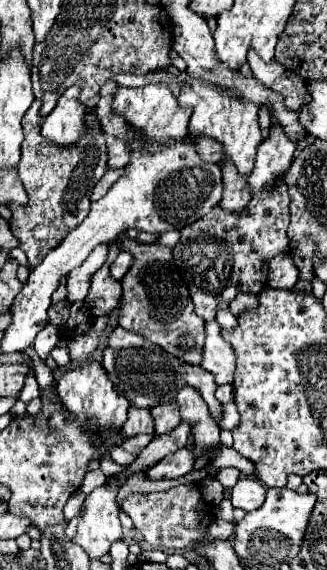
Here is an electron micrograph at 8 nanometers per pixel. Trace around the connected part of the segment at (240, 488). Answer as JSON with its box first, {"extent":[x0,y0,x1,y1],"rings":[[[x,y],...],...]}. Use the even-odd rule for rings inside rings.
{"extent":[232,478,266,512],"rings":[[[242,478],[232,488],[232,506],[242,508],[246,512],[252,512],[264,504],[266,498],[266,486],[262,482],[256,482],[256,478]]]}

